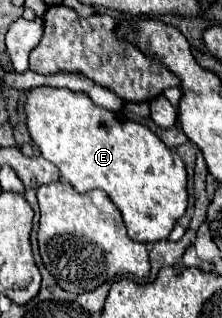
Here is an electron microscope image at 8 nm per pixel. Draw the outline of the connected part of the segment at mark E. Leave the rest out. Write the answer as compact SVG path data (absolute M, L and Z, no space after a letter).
M32 88L26 92L24 102L26 126L28 132L38 146L40 154L50 160L64 180L72 184L78 192L88 192L92 188L104 190L118 210L124 216L124 224L128 228L128 236L136 242L158 242L168 238L176 220L186 212L188 194L186 194L186 168L178 154L168 150L164 142L146 126L138 122L122 122L118 114L108 112L104 108L94 106L88 94L74 92L68 88Z

